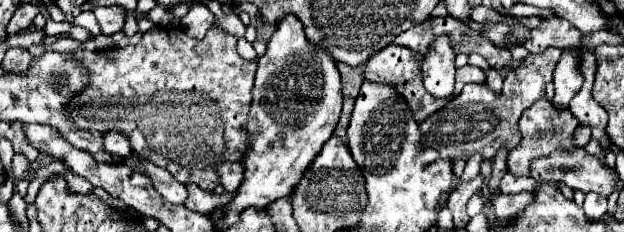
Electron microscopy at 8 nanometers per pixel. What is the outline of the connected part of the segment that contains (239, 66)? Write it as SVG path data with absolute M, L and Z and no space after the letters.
M155 26L143 34L137 46L111 48L111 50L79 50L79 60L91 72L91 84L69 106L69 116L77 128L93 128L99 132L119 130L125 132L133 144L133 150L153 162L159 168L171 172L181 184L197 184L199 188L213 192L217 186L217 164L231 160L241 162L247 152L245 120L251 104L251 88L255 76L255 62L245 62L235 50L237 38L223 32L219 26L211 26L203 40L195 40L185 34L183 28Z

